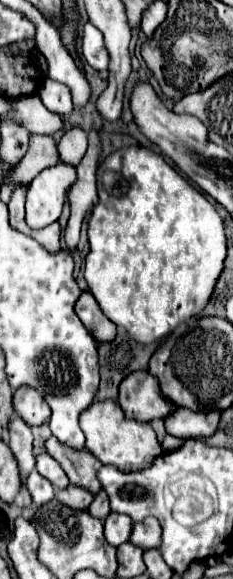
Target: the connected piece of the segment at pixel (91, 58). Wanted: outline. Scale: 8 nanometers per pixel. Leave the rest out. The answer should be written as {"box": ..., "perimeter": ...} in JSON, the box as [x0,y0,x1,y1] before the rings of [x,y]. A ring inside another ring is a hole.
{"box":[82,23,108,71],"perimeter":[[[86,23],[84,25],[84,39],[82,39],[82,55],[88,61],[90,67],[94,67],[96,71],[102,71],[108,67],[108,51],[104,47],[104,39],[102,33],[92,25]]]}

